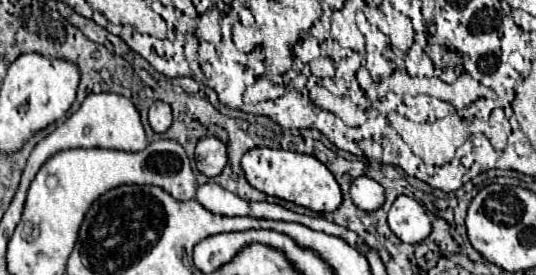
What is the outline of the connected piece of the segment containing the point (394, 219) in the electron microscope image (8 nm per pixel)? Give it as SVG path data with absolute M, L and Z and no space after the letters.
M399 195L389 209L389 227L403 243L421 243L431 233L425 209L411 197Z

